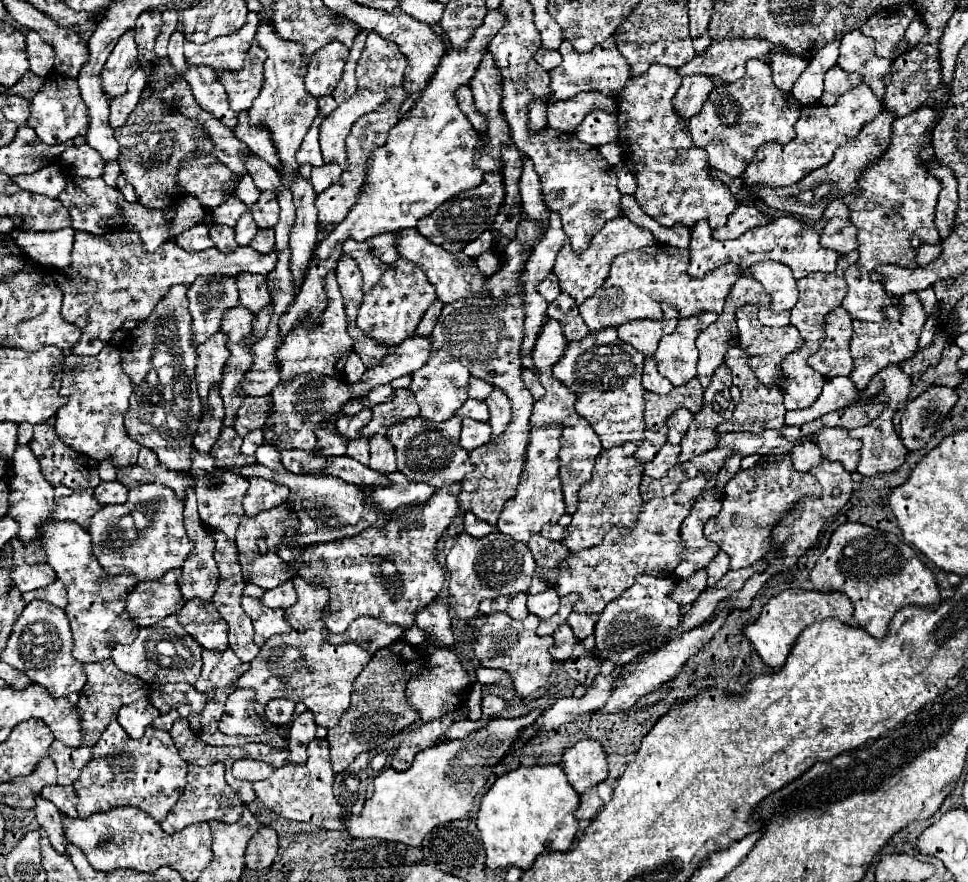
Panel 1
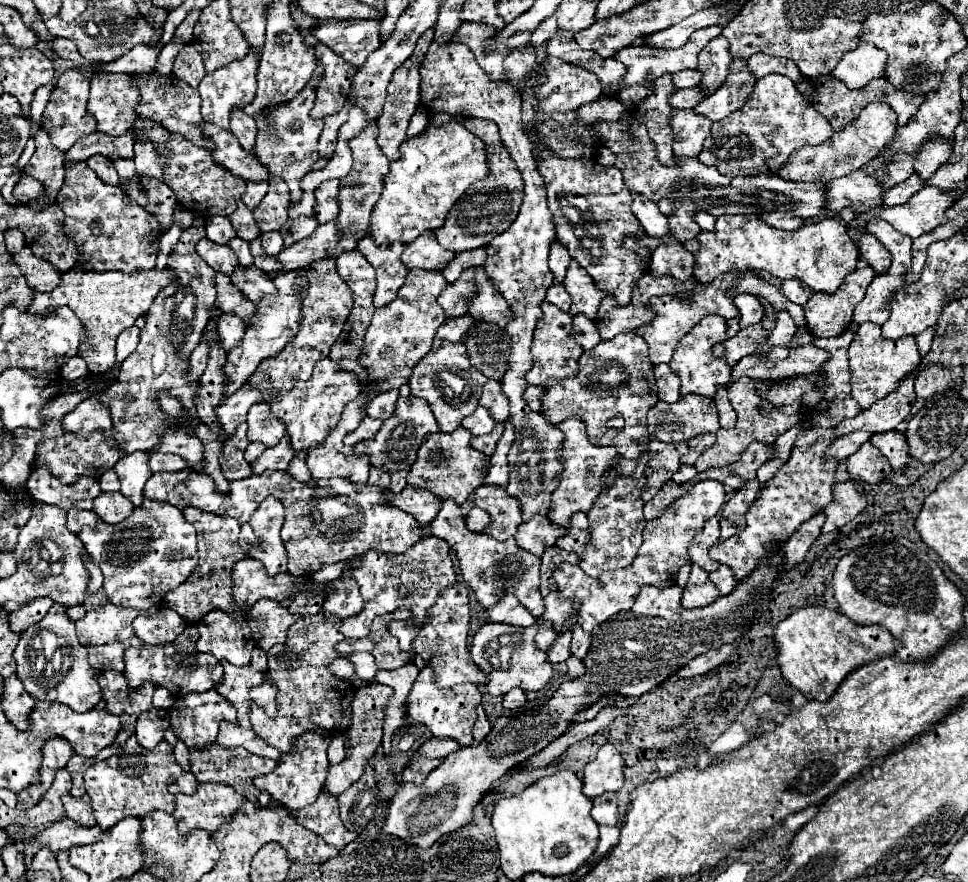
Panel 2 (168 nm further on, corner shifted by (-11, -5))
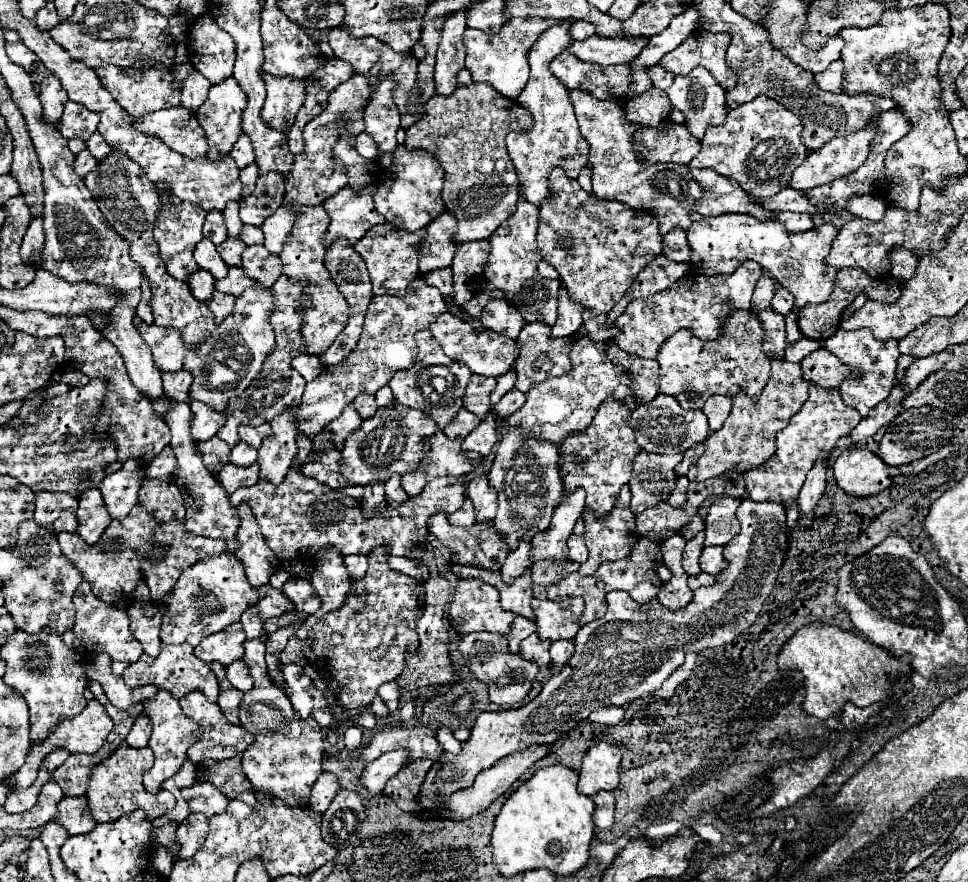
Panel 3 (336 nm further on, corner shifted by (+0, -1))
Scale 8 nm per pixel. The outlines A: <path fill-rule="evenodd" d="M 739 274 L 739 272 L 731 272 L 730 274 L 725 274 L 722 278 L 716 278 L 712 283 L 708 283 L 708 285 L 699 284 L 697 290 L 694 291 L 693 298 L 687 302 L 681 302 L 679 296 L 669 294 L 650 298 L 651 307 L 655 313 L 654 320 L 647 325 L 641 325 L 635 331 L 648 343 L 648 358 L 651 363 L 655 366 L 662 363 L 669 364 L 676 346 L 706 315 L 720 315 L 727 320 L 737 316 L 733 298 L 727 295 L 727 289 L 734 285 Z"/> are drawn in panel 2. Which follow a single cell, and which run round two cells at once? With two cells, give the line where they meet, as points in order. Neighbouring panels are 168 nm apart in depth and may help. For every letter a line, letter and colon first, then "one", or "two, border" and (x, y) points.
A: one

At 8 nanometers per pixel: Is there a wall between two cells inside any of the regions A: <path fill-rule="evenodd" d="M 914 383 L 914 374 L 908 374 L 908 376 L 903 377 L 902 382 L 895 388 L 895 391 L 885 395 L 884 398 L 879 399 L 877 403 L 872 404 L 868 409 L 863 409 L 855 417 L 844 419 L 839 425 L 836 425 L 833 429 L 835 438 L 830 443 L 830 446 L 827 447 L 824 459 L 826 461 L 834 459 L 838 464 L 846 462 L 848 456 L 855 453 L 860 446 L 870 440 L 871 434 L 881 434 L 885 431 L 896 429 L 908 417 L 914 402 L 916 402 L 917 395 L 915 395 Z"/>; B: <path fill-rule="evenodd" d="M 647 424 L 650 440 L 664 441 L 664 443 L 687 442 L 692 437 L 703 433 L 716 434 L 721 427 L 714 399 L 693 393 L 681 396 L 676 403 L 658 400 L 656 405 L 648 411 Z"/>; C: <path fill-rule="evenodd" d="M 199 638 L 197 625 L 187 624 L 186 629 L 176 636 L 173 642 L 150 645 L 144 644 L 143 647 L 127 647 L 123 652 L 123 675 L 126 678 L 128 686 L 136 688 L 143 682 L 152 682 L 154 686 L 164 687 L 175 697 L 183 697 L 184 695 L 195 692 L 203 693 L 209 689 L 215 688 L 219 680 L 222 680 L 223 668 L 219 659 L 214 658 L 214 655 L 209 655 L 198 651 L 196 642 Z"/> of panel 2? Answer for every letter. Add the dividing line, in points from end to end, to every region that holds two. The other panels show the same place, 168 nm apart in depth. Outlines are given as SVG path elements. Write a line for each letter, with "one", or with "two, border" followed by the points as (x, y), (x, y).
A: two, border (871, 433), (858, 429), (835, 437)
B: one
C: one

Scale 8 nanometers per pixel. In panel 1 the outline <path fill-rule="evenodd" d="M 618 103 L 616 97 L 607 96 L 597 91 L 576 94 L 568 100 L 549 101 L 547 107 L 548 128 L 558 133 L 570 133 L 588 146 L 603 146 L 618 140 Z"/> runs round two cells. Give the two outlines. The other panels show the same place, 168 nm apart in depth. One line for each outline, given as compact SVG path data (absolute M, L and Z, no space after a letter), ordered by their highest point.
M597 91L576 94L568 100L549 101L547 107L548 128L558 133L573 134L587 114L593 110L603 110L615 114L618 109L616 97Z
M593 110L587 114L574 133L580 142L588 146L603 146L618 140L617 114L607 114L603 110Z

